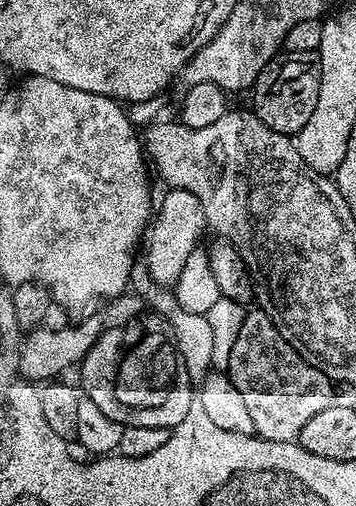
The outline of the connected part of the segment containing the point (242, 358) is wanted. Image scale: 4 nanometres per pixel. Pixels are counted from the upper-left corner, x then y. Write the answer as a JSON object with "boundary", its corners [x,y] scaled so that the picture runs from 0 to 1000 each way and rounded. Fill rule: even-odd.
{"boundary":[[[691,615],[671,668],[660,672],[643,702],[638,741],[660,771],[683,779],[694,810],[705,810],[719,860],[739,870],[823,874],[843,864],[851,842],[885,826],[885,818],[907,818],[907,810],[938,798],[941,759],[851,711],[837,690],[803,670],[753,617],[719,615]]]}

